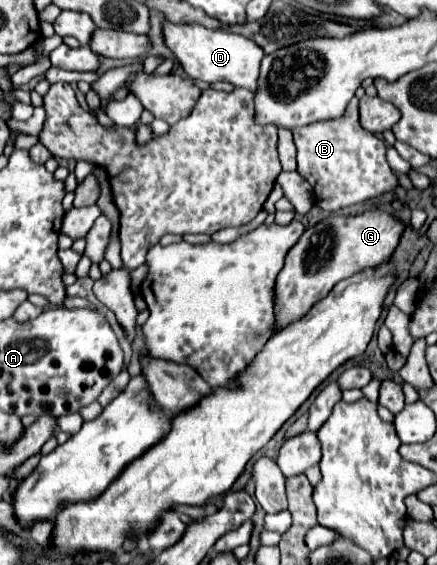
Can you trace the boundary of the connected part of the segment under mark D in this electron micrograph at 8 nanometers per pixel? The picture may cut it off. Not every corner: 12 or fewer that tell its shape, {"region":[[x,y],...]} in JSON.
{"region":[[200,24],[162,26],[192,80],[256,90],[264,50]]}

